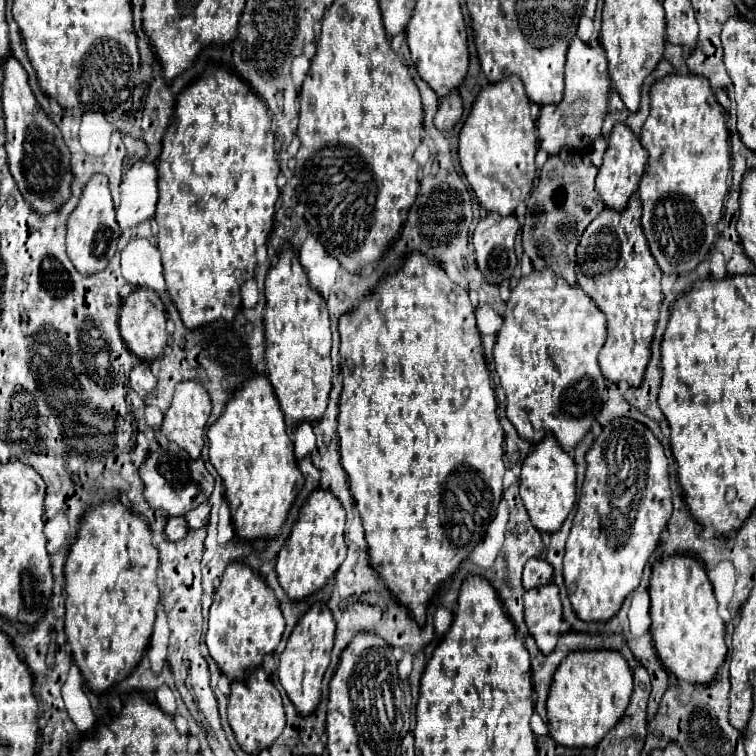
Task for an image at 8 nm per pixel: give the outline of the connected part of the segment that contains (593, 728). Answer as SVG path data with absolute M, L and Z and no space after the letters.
M575 650L555 670L547 698L547 726L557 744L597 746L623 716L633 692L633 676L627 660L615 650Z

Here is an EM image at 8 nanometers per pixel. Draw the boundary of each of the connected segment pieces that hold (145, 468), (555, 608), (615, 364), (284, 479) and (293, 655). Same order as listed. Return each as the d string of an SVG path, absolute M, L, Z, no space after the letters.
M163 442L155 452L151 452L139 468L145 484L145 500L151 508L163 510L169 518L185 516L191 508L209 500L213 490L213 476L205 470L201 458L193 460L173 442Z
M549 582L545 586L527 590L523 594L525 600L525 622L529 628L529 634L535 638L539 650L547 656L555 650L557 638L561 634L561 600L559 600L559 588Z
M633 194L623 212L605 208L583 232L577 248L577 286L607 318L607 342L599 352L601 372L609 382L639 386L651 356L651 338L659 316L661 272L641 228L641 204Z
M255 374L233 394L221 418L209 426L209 460L223 478L235 536L257 540L277 536L305 478L293 454L283 410L265 374Z
M315 602L295 624L285 650L279 656L279 682L299 714L309 714L317 708L321 698L321 680L329 666L329 654L333 648L335 620L325 602Z

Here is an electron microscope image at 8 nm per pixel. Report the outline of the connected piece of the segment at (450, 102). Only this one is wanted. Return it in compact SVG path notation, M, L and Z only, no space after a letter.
M451 92L443 98L439 98L439 108L435 112L433 122L435 122L437 130L447 130L447 128L453 128L459 122L461 114L463 114L461 98L459 98L457 92Z

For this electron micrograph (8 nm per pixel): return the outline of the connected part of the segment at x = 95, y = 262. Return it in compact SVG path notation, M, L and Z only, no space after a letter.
M95 174L83 186L79 204L75 206L75 210L67 220L67 254L81 274L95 274L103 270L107 262L113 258L117 250L117 240L119 240L119 226L115 220L115 206L111 200L109 184L105 174Z

